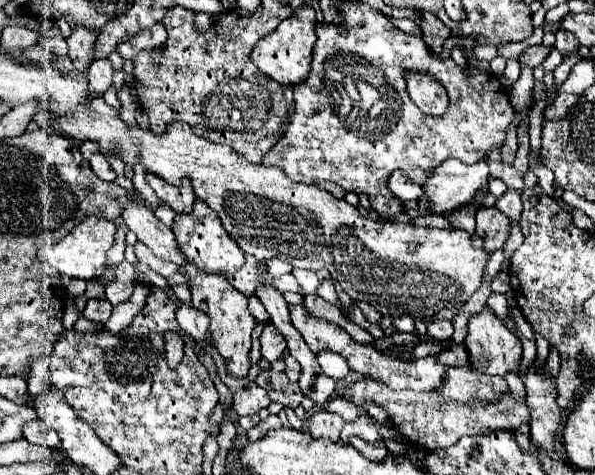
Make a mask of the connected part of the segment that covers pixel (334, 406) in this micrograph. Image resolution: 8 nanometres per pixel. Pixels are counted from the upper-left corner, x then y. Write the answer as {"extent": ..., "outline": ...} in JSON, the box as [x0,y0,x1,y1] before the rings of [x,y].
{"extent":[326,398,364,422],"outline":[[[334,398],[334,400],[330,400],[330,402],[326,404],[326,410],[328,410],[328,412],[334,412],[334,414],[338,414],[338,416],[342,416],[346,422],[358,418],[358,416],[364,412],[362,406],[356,406],[356,404],[352,404],[352,402],[344,400],[344,398]]]}

